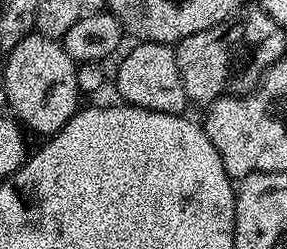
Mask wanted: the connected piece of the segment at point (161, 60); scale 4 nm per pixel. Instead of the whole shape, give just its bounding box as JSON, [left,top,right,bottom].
[113,41,189,114]

